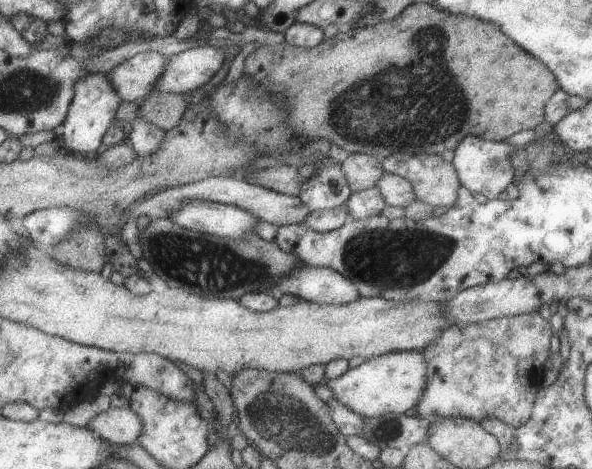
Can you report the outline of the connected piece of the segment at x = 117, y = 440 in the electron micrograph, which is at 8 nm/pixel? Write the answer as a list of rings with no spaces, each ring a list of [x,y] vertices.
[[[111,406],[90,420],[88,425],[94,433],[114,445],[134,444],[142,434],[142,418],[128,407]]]

